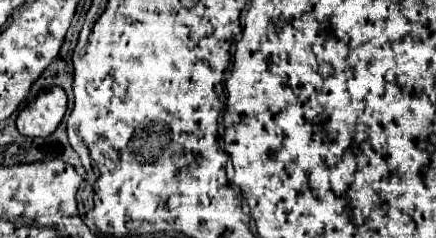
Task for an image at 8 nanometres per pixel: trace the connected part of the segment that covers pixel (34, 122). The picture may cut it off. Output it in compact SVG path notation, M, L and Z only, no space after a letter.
M61 87L41 91L17 117L17 129L25 137L49 137L67 111L67 95Z

